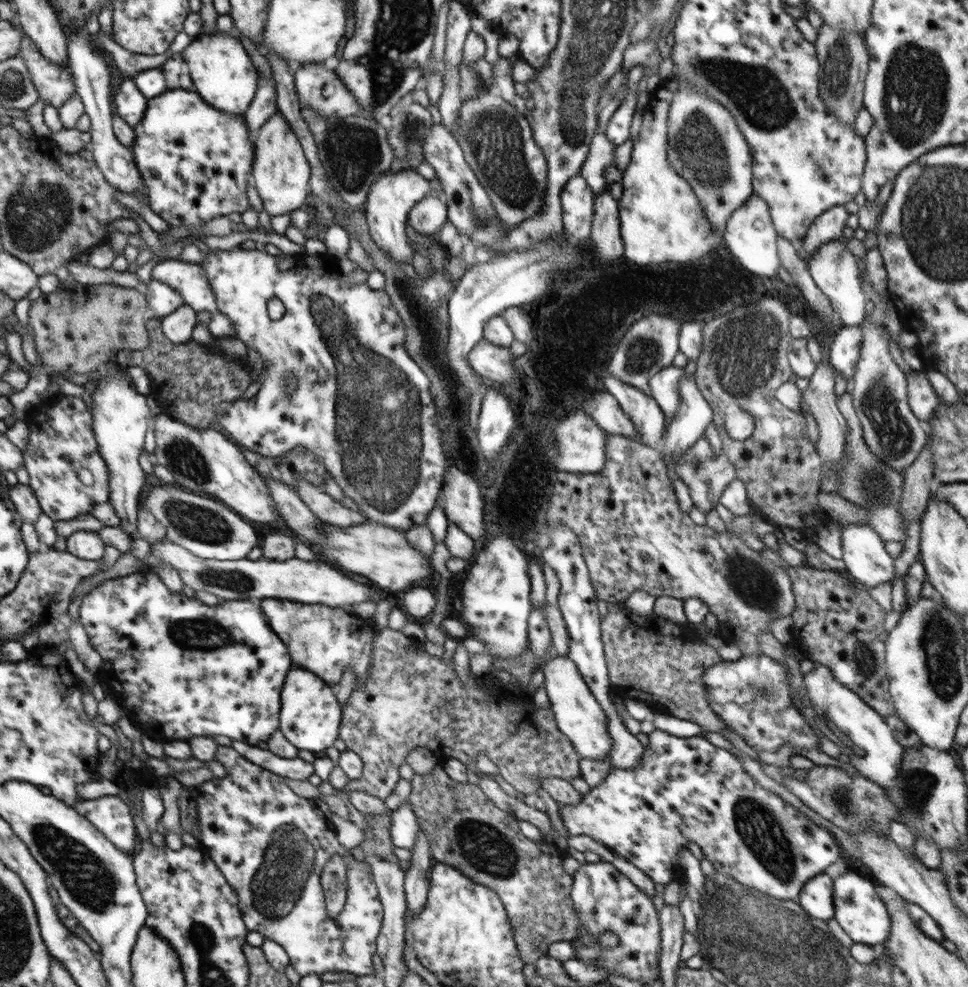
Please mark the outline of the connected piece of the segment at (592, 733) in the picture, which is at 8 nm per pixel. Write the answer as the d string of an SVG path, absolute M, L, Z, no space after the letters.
M566 656L554 657L543 666L543 672L544 688L551 702L551 711L554 713L557 727L573 744L579 758L604 759L610 762L613 740L608 734L607 716L580 676L576 663Z

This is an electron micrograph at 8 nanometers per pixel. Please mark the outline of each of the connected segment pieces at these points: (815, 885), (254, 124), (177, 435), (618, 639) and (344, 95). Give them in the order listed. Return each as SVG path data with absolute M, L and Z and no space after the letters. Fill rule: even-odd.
M826 873L814 876L814 879L806 882L798 904L813 918L829 921L834 917L834 904L832 904L832 878Z
M261 76L259 92L251 103L250 110L243 114L247 127L250 129L250 136L256 136L262 125L266 124L277 110L277 93L274 84L269 78Z
M161 412L153 422L154 436L156 437L156 450L153 452L158 459L158 465L166 467L174 473L175 485L186 491L199 492L200 496L213 496L228 504L230 508L236 509L240 516L256 522L272 522L282 520L276 503L272 500L270 487L264 478L246 461L240 448L229 442L228 436L220 430L204 428L196 430L184 424L183 421L170 417Z
M624 604L601 619L601 634L609 682L628 690L642 690L642 702L664 700L664 708L688 706L698 712L672 712L670 716L700 724L710 732L729 728L709 707L704 671L724 662L716 649L694 634L688 625L674 623L657 615L640 616Z
M300 64L293 75L301 107L313 108L326 117L362 114L369 118L340 77L334 71L326 70L324 64Z

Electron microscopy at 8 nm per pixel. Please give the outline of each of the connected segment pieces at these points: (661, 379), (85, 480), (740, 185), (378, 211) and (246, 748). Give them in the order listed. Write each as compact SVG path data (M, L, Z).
M670 365L658 371L649 380L650 396L660 406L668 423L678 412L680 405L679 386L683 374L685 374L684 367Z
M61 395L56 406L44 416L44 424L36 426L32 434L23 452L24 467L42 512L53 521L66 521L86 515L97 504L109 502L108 467L98 451L90 412L83 399Z
M677 78L679 88L674 93L668 111L668 162L694 191L694 196L704 209L714 232L723 234L726 230L727 218L732 212L743 206L753 194L753 158L745 136L736 126L731 112L719 102L705 96L703 92L693 92L683 78Z
M402 169L394 174L384 173L381 178L374 181L368 193L364 213L372 240L380 247L380 250L383 250L392 260L395 260L396 264L408 272L412 271L411 262L415 251L406 235L407 214L416 203L422 201L434 190L442 191L439 179L427 180L417 171Z
M233 741L231 746L236 749L236 752L239 752L246 758L246 760L283 778L308 780L315 773L314 765L300 757L292 759L280 758L280 756L276 756L269 750L261 749L256 745L249 745L242 741Z

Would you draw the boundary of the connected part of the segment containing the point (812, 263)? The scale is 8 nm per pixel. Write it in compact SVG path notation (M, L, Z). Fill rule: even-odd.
M841 238L821 244L812 253L812 257L810 257L808 262L808 268L817 287L829 298L833 309L839 314L841 323L844 326L853 327L859 326L865 319L866 294L858 279L857 258L847 249L845 242L846 239Z

